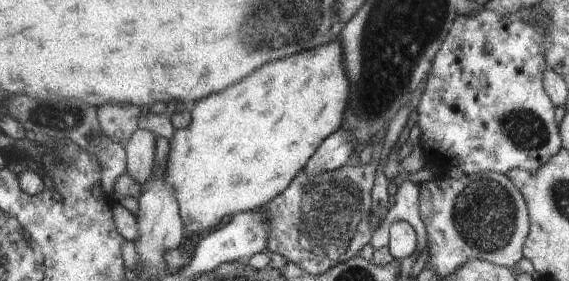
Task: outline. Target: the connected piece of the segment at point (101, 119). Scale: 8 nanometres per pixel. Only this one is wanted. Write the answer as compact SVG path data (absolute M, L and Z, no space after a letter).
M109 102L96 109L96 121L111 141L124 145L137 129L137 119L142 114L140 107Z

